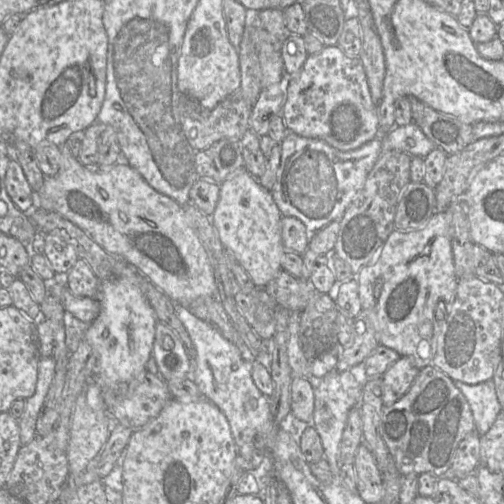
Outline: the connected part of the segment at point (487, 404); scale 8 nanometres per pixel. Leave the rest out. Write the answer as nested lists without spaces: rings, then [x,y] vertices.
[[[493,380],[479,384],[454,381],[455,386],[466,398],[475,423],[475,432],[482,436],[488,432],[502,411]]]

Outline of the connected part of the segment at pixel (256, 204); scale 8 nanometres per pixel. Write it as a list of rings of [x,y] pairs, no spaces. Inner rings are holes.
[[[246,169],[234,174],[233,177],[220,184],[219,200],[210,218],[224,249],[228,249],[234,254],[237,262],[246,270],[256,287],[264,288],[280,271],[283,271],[281,261],[286,252],[281,236],[281,219],[283,216],[270,191],[263,188]]]

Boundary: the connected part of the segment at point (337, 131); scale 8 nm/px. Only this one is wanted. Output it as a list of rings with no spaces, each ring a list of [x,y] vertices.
[[[338,45],[324,46],[320,52],[308,55],[299,73],[290,76],[281,116],[288,132],[323,140],[343,152],[358,149],[380,135],[378,104],[372,100],[362,61],[359,56],[347,56]]]

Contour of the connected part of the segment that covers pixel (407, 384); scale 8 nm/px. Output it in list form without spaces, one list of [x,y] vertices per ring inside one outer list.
[[[400,357],[381,377],[382,400],[384,406],[390,406],[398,401],[410,389],[419,370],[412,361]]]

